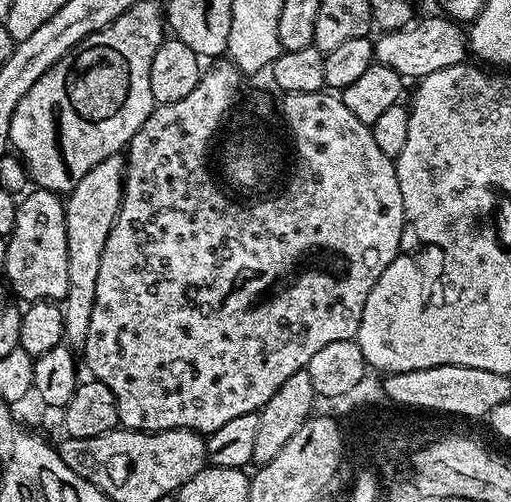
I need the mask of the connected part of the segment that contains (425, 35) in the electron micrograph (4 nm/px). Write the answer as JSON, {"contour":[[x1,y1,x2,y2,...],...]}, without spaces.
{"contour":[[450,17,423,18,402,32,383,32,374,39,375,61,380,66,393,68,405,80,418,80,441,68,449,68,469,58,469,38,464,27]]}

